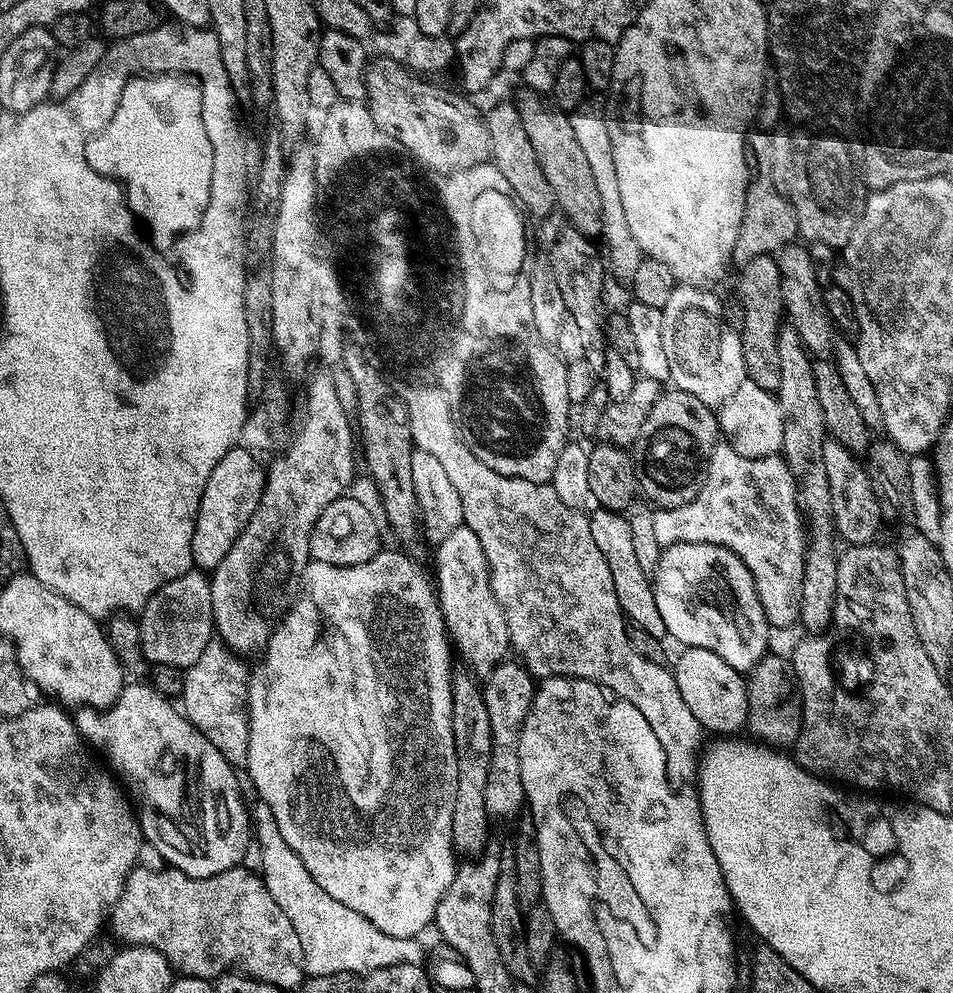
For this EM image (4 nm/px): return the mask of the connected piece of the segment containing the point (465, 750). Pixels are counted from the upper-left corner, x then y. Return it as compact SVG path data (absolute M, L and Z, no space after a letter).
M460 666L452 674L450 694L450 730L454 730L454 750L458 758L458 790L454 798L452 846L461 857L475 858L485 851L490 817L482 793L486 790L486 770L490 766L490 713L486 710L481 681L467 667Z

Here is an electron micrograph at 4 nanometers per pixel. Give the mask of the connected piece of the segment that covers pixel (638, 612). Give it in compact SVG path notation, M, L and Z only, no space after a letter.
M597 507L588 516L588 521L590 535L593 536L598 550L602 550L602 558L606 558L606 566L610 566L610 575L614 577L614 594L618 594L618 602L624 612L625 621L631 627L646 630L646 634L663 641L668 636L666 622L662 622L662 614L658 614L658 602L649 573L644 572L636 560L627 515L623 511L612 512L610 509Z

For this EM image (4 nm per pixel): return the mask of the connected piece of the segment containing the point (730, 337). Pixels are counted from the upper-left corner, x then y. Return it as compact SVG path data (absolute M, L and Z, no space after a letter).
M678 286L674 294L670 294L670 302L666 302L662 314L662 343L666 349L666 362L670 362L670 380L679 391L694 394L698 402L707 404L716 410L720 405L742 386L748 375L743 365L742 342L740 334L736 332L724 317L724 306L721 297L716 297L712 290L704 286Z

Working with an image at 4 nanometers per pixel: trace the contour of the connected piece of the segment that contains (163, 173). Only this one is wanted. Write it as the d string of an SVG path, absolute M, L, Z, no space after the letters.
M141 74L139 81L140 84L128 88L128 96L124 96L116 120L112 120L112 128L92 144L92 152L88 152L92 161L88 164L101 176L109 176L123 185L128 207L143 223L144 220L148 223L151 243L164 250L172 239L196 229L204 219L212 185L212 143L206 138L200 85L193 77L187 74Z

